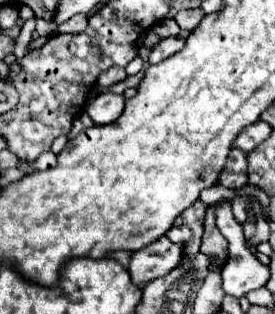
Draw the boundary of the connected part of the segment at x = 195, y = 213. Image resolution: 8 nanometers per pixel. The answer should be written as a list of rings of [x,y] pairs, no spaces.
[[[197,200],[195,204],[191,204],[191,208],[187,208],[187,212],[181,212],[179,220],[175,220],[173,228],[165,234],[171,242],[183,248],[183,258],[179,266],[187,266],[193,260],[193,256],[199,252],[205,210],[207,206],[201,200]]]

